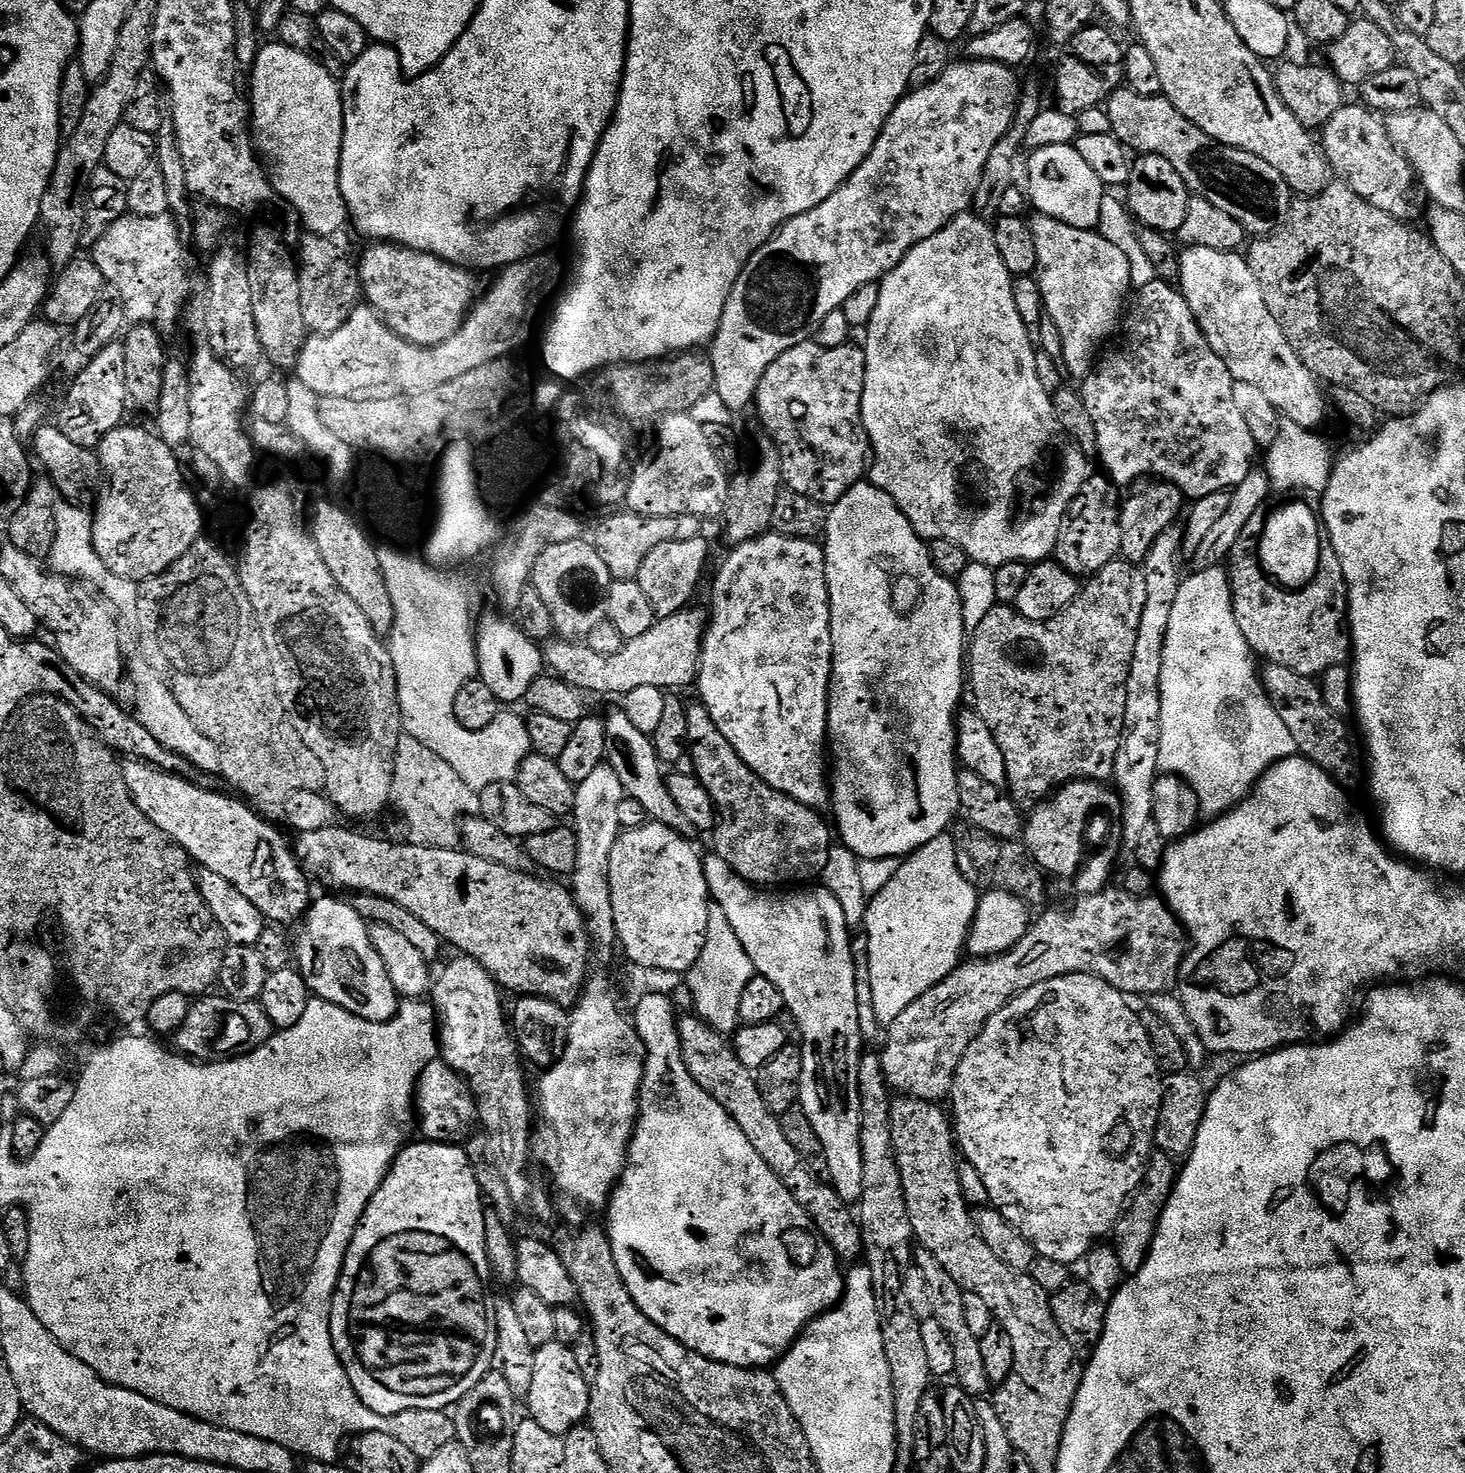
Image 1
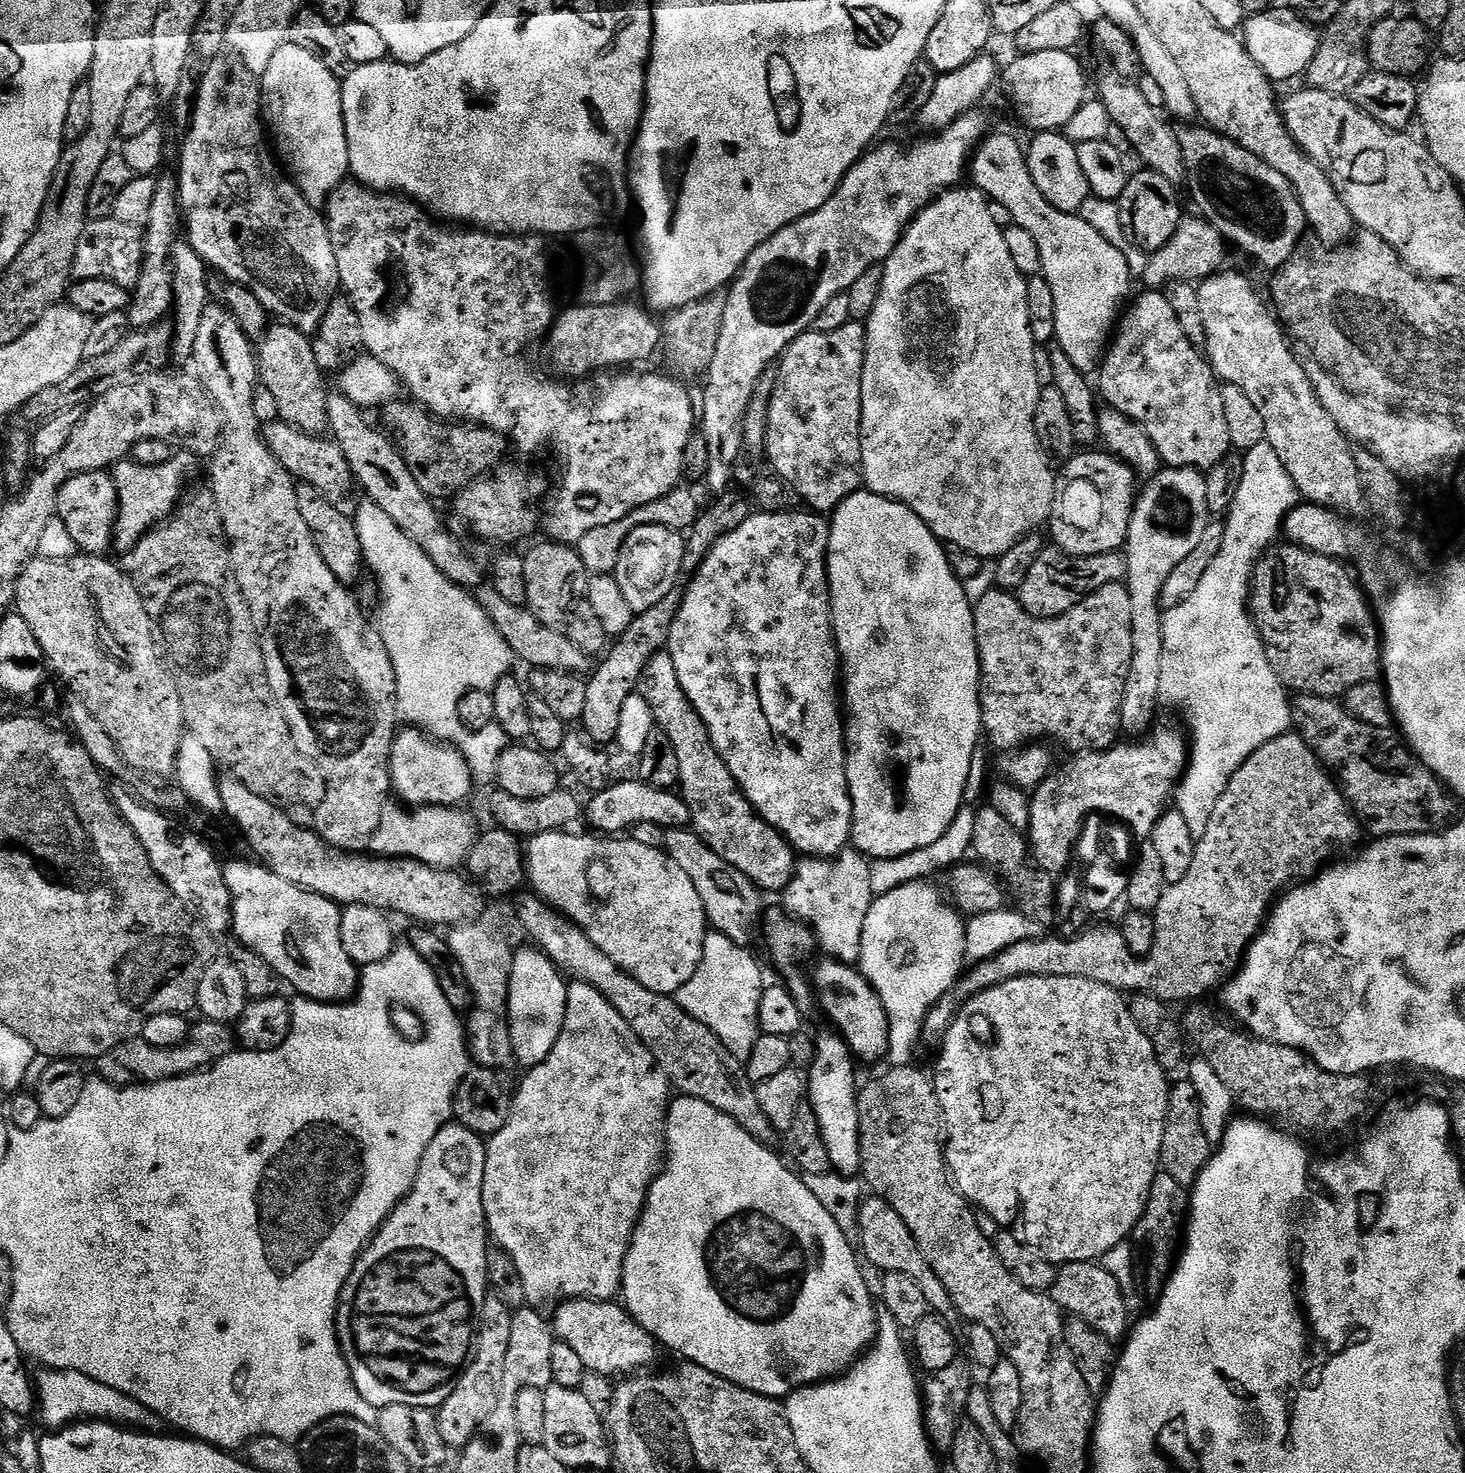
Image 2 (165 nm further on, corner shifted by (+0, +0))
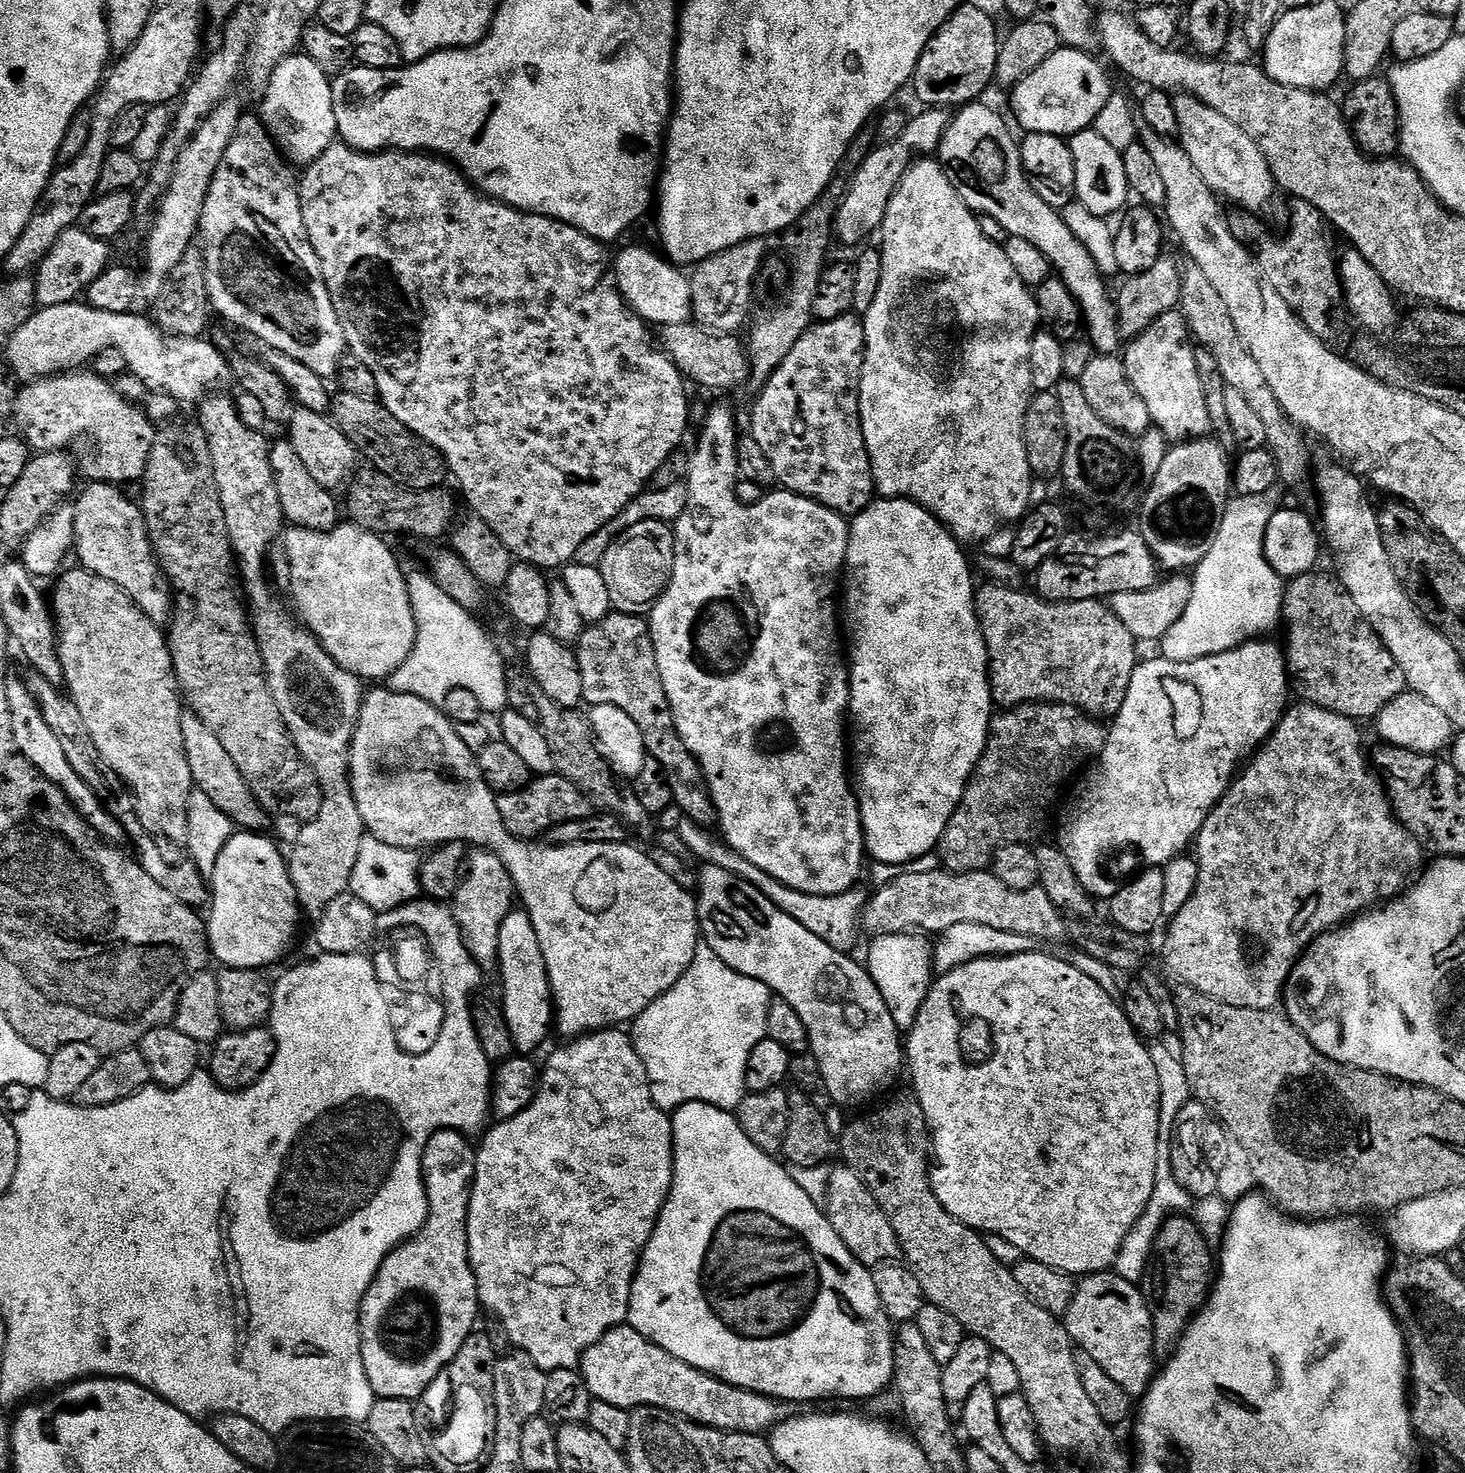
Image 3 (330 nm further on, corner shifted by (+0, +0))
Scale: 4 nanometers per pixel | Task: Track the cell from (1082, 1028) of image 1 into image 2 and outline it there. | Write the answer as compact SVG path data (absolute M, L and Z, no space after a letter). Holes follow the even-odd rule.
M1019 976L976 996L969 996L960 1005L956 1019L948 1027L939 1048L934 1085L946 1129L944 1159L947 1160L952 1183L969 1205L986 1210L986 1214L990 1214L1001 1229L1015 1232L1020 1240L1026 1242L1026 1246L1038 1250L1057 1266L1070 1262L1099 1261L1107 1252L1125 1243L1131 1237L1138 1218L1142 1218L1150 1186L1156 1173L1161 1171L1160 1151L1170 1087L1169 1077L1164 1068L1158 1066L1158 1058L1154 1058L1150 1038L1138 1030L1138 1022L1134 1022L1130 1014L1128 1000L1115 988L1102 986L1102 982L1090 982L1090 978Z

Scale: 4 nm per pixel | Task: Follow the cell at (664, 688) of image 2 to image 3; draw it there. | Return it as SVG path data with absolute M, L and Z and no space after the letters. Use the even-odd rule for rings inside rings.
M613 610L597 624L585 627L584 633L574 645L574 651L578 658L578 670L582 670L584 704L588 706L605 704L606 706L618 706L618 710L626 710L626 714L630 714L630 718L634 718L638 730L642 730L642 742L646 742L649 757L660 763L660 769L664 771L665 781L672 791L673 805L677 809L680 807L682 810L680 812L698 825L708 826L711 820L713 823L712 797L702 787L700 762L693 758L690 750L686 750L686 742L682 742L672 721L670 702L666 698L666 690L662 686L662 674L658 674L658 662L654 654L654 642L649 621L642 616L631 616L625 612Z

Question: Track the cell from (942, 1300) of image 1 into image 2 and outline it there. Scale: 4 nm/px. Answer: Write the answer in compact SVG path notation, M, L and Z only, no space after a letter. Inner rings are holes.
M869 1195L860 1206L857 1226L858 1248L865 1261L868 1259L874 1267L880 1268L881 1273L897 1272L914 1278L914 1282L922 1286L922 1294L926 1294L929 1309L935 1315L941 1316L948 1324L959 1325L961 1309L954 1306L946 1286L942 1286L942 1278L938 1278L938 1274L931 1269L930 1263L923 1257L922 1250L918 1248L914 1236L907 1229L906 1222L899 1217L898 1211L894 1210L893 1206L888 1205L880 1196Z

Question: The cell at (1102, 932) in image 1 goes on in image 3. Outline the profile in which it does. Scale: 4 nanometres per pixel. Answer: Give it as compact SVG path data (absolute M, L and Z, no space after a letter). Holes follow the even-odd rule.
M1296 702L1285 711L1284 715L1280 717L1280 723L1277 724L1276 729L1272 732L1271 736L1264 741L1262 747L1247 761L1246 767L1233 779L1232 784L1228 788L1228 793L1225 794L1216 807L1212 809L1210 815L1206 818L1206 822L1202 826L1200 835L1194 841L1194 859L1198 866L1198 882L1194 894L1190 898L1190 902L1186 902L1186 906L1182 906L1182 910L1176 915L1171 917L1168 928L1168 941L1164 944L1164 956L1168 959L1168 968L1173 972L1181 984L1188 984L1194 990L1198 990L1204 996L1214 998L1218 1002L1226 1002L1226 1006L1238 1006L1239 1008L1249 1008L1250 1010L1272 1010L1281 1003L1284 986L1288 982L1288 975L1292 972L1292 967L1295 966L1296 961L1304 955L1304 949L1316 940L1324 932L1330 932L1334 928L1339 928L1345 922L1377 907L1381 902L1387 902L1396 899L1409 887L1410 881L1421 871L1422 865L1425 863L1424 852L1425 849L1411 836L1408 831L1402 826L1402 822L1398 819L1395 812L1392 810L1392 804L1388 800L1387 791L1378 779L1377 773L1370 767L1370 756L1366 751L1364 753L1364 736L1360 733L1361 725L1357 721L1346 718L1342 714L1334 714L1330 710L1326 710L1322 706L1314 706L1313 704L1305 704L1303 702Z

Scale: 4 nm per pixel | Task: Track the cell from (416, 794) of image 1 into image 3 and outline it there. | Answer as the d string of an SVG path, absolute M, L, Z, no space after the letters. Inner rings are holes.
M366 834L362 838L362 846L358 850L358 862L354 862L354 870L348 883L348 892L353 896L357 896L362 902L366 902L366 906L370 906L373 912L377 914L392 912L395 908L403 906L403 904L412 903L413 900L421 895L421 863L422 856L419 851L411 848L399 848L398 846L386 846L386 842L374 838L370 834Z

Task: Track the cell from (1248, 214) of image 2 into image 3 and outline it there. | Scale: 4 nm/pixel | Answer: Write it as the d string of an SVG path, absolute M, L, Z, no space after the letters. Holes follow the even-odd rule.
M1305 200L1293 203L1292 217L1288 220L1288 237L1279 240L1268 233L1268 228L1259 215L1247 210L1232 210L1227 213L1228 225L1245 246L1254 253L1265 280L1278 290L1282 302L1290 306L1292 313L1308 327L1319 340L1333 342L1344 332L1344 323L1350 320L1345 303L1344 286L1340 283L1338 251L1328 237L1329 229L1322 213ZM1325 228L1325 229L1324 229ZM1328 231L1328 232L1327 232ZM1340 304L1340 308L1338 307Z

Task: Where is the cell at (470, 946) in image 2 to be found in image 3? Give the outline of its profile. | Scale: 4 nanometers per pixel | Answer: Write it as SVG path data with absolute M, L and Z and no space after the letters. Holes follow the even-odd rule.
M487 850L473 851L462 869L450 907L469 954L481 966L495 965L498 960L498 934L502 930L502 922L506 922L508 913L514 908L512 879L506 866L502 866L502 858Z

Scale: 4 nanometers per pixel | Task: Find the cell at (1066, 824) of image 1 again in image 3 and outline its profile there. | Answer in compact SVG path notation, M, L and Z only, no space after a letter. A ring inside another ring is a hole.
M1268 638L1250 640L1230 652L1197 660L1155 659L1137 663L1130 690L1126 690L1126 702L1114 713L1116 721L1107 729L1100 755L1075 781L1076 789L1060 824L1058 847L1078 874L1078 882L1097 901L1112 899L1108 882L1100 877L1100 856L1120 844L1140 844L1144 856L1148 856L1148 866L1163 866L1176 859L1200 835L1206 818L1228 793L1242 761L1271 736L1290 704L1283 647L1271 644Z

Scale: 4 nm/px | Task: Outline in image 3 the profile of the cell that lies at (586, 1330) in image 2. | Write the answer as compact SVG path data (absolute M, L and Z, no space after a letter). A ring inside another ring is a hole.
M627 1324L610 1329L594 1346L586 1350L583 1358L580 1359L578 1371L583 1374L586 1388L590 1390L595 1400L607 1402L628 1411L641 1407L666 1409L667 1412L686 1417L688 1420L695 1421L696 1424L722 1429L726 1432L768 1434L776 1425L782 1423L783 1420L792 1419L794 1415L791 1403L775 1400L773 1396L763 1396L738 1386L730 1386L667 1353L662 1347L656 1346Z

